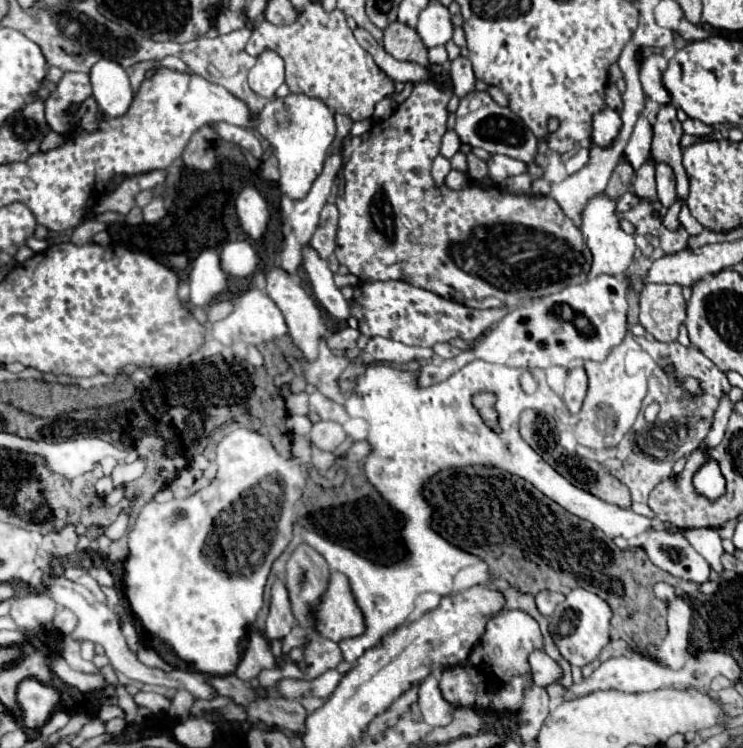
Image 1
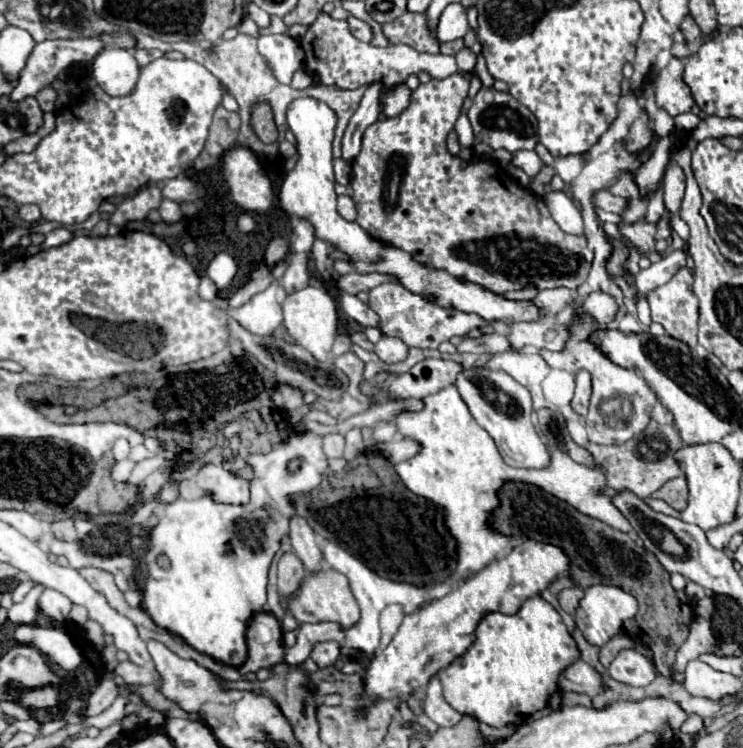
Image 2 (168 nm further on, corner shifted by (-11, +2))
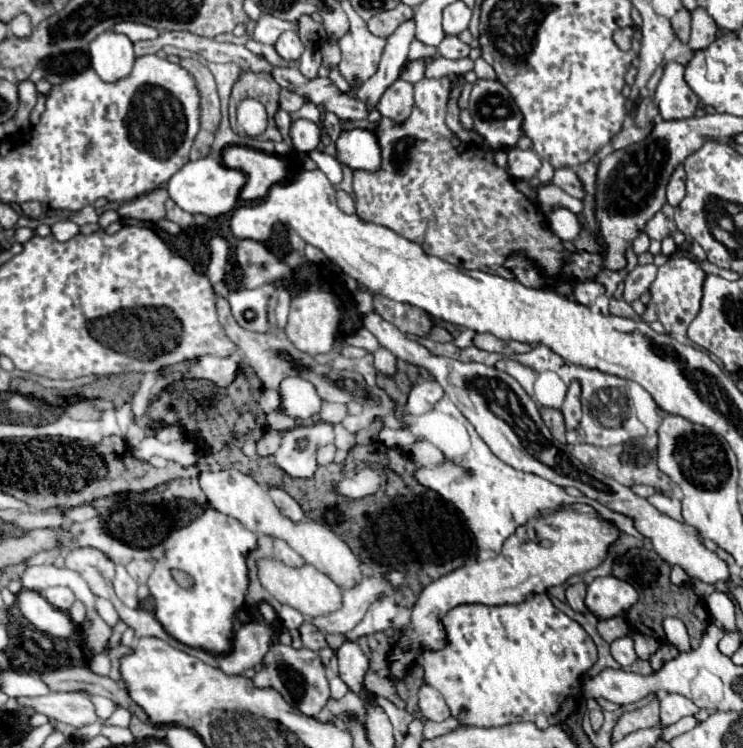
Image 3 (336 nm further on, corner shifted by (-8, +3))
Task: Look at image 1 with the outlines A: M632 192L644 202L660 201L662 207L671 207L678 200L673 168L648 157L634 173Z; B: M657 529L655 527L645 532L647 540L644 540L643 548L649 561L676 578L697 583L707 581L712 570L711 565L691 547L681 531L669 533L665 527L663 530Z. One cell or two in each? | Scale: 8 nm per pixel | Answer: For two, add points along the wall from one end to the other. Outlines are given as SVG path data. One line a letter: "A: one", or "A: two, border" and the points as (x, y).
A: two, border (657, 163), (655, 165), (655, 191), (658, 200)
B: one

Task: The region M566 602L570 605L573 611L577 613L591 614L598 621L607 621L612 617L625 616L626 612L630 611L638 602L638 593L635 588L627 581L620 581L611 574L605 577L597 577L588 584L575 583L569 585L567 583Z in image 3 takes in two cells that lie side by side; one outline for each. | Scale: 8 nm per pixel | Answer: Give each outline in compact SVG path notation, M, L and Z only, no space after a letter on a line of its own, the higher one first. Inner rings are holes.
M611 574L597 577L586 584L585 606L598 621L625 616L638 602L638 593L627 581L620 581Z
M579 582L573 585L569 585L567 583L565 596L566 602L568 603L568 605L570 605L573 611L581 614L589 614L589 611L584 603L586 596L586 583Z

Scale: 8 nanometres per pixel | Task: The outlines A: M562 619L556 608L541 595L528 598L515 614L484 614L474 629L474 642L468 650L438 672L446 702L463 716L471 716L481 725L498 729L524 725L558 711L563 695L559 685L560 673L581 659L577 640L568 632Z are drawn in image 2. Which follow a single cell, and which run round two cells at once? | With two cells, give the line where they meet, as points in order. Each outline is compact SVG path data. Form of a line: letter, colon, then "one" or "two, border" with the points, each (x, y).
A: one

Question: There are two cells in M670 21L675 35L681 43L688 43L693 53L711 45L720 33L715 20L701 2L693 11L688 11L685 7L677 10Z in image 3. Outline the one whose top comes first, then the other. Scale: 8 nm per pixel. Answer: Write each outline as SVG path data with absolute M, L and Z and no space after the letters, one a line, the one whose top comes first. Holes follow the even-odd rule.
M700 2L699 7L690 11L690 16L691 25L688 46L694 53L694 51L705 49L705 47L711 45L720 31L703 3Z
M683 7L682 9L677 10L677 13L674 14L670 21L673 32L679 37L681 43L688 43L690 39L691 25L690 11Z

